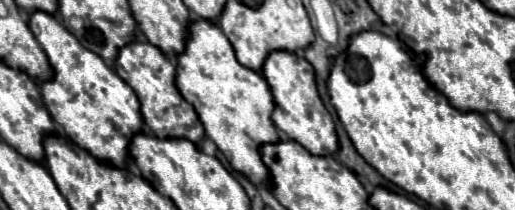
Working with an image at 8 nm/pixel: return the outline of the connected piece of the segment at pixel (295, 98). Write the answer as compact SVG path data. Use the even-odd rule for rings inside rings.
M271 51L261 69L265 81L271 87L275 109L273 123L293 141L301 143L313 155L333 155L339 147L337 133L329 111L323 107L321 97L317 93L313 67L301 55L293 55L289 51Z

